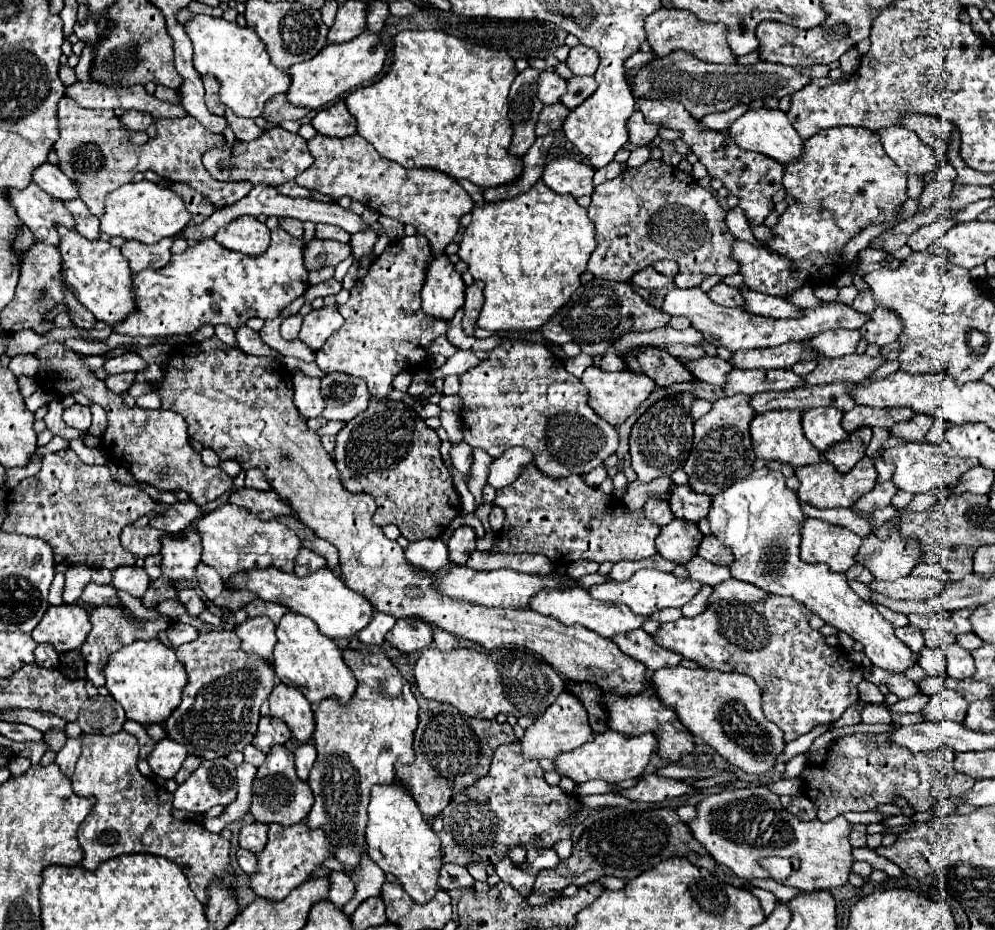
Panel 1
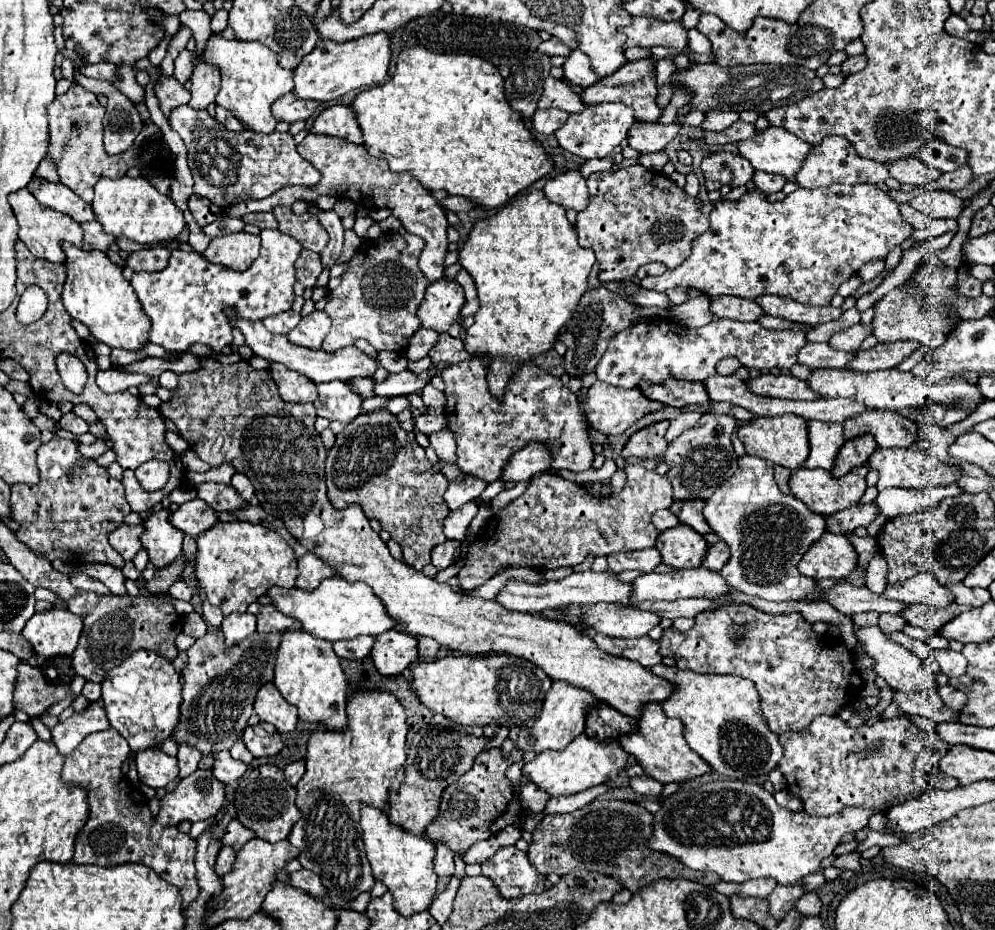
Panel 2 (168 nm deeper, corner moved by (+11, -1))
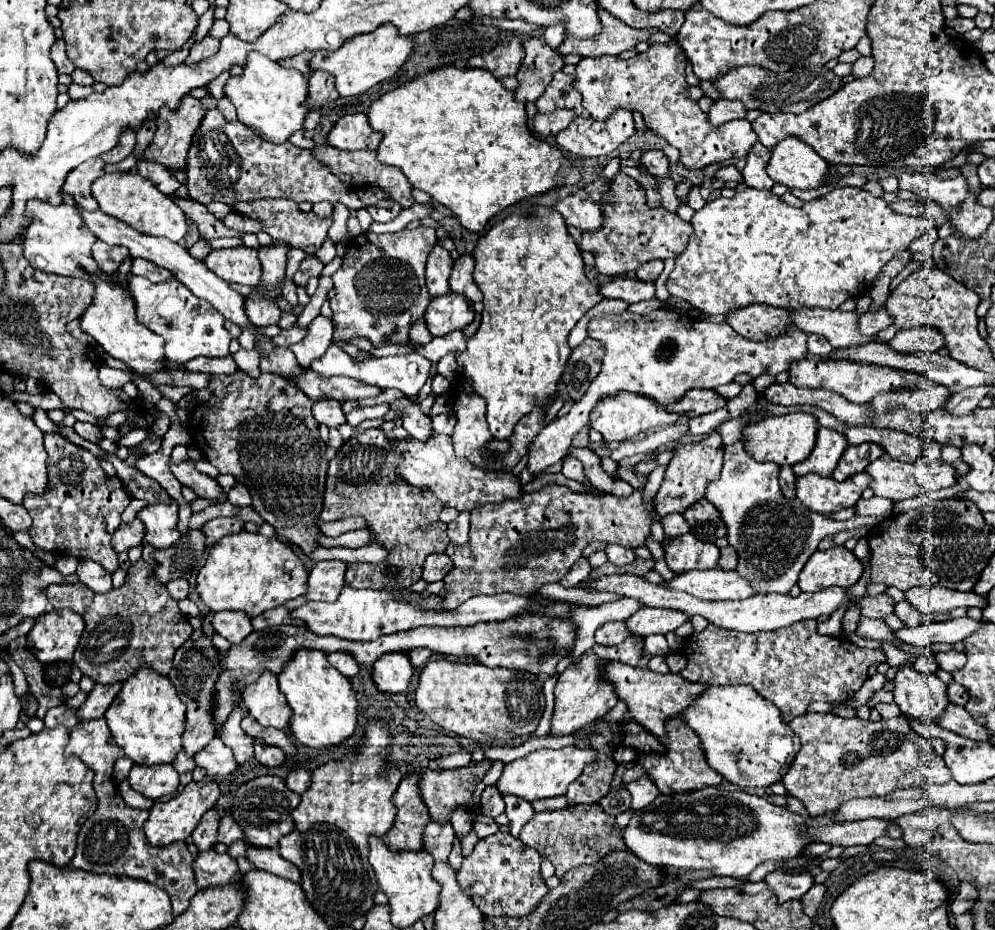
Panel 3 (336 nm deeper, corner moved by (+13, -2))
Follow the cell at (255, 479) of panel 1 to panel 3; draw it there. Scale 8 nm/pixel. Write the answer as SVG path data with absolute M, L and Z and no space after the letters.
M235 485L227 495L229 495L229 501L237 507L251 505L251 495L249 495L249 489L245 489L245 485Z

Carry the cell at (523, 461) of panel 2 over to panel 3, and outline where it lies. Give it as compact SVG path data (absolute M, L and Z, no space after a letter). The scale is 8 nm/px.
M657 309L649 315L621 313L597 317L589 323L587 333L605 345L601 371L589 385L583 399L577 401L565 417L557 417L531 441L527 453L527 469L531 473L541 473L549 465L565 459L571 439L589 423L589 413L603 395L615 395L621 389L649 397L661 405L669 405L679 401L689 389L715 389L731 383L737 373L757 377L761 373L777 375L781 371L789 371L791 361L801 361L809 353L807 335L795 325L783 329L777 339L751 341L735 333L727 323L697 321L669 309Z

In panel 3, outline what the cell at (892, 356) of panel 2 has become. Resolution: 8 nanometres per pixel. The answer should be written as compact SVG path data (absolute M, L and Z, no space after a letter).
M917 327L917 329L907 329L899 331L891 341L889 347L897 353L913 355L913 353L931 353L939 351L945 345L943 335L937 329L931 327Z

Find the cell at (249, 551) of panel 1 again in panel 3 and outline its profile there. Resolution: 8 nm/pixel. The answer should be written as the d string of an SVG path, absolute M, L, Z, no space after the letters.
M233 533L217 541L205 565L201 567L195 583L195 591L211 611L241 609L249 617L261 615L267 609L279 607L289 599L305 593L307 569L289 543L277 537L265 537L263 533Z

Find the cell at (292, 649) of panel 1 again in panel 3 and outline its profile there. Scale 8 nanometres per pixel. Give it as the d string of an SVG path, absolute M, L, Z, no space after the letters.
M299 649L285 663L285 669L277 675L279 689L287 697L293 717L289 729L295 739L309 747L339 745L353 735L357 725L357 699L351 683L345 675L337 673L327 661L327 655L317 649Z

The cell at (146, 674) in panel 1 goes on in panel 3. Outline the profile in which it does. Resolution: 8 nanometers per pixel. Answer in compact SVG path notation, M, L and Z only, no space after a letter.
M143 665L133 675L129 675L127 681L121 683L121 691L113 699L113 705L109 705L105 713L105 721L113 733L113 739L119 747L125 749L125 755L135 761L137 765L157 765L157 763L171 763L181 749L181 735L185 731L185 705L177 697L177 689L173 689L173 683L167 675L159 675L151 667Z

